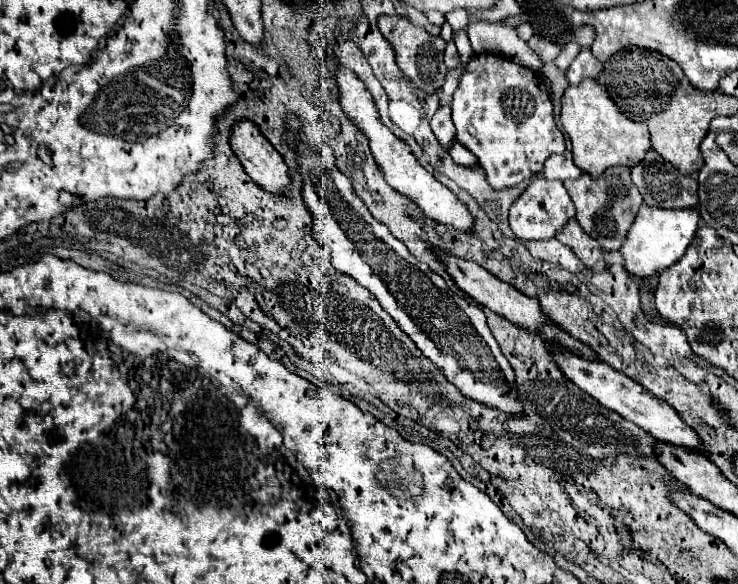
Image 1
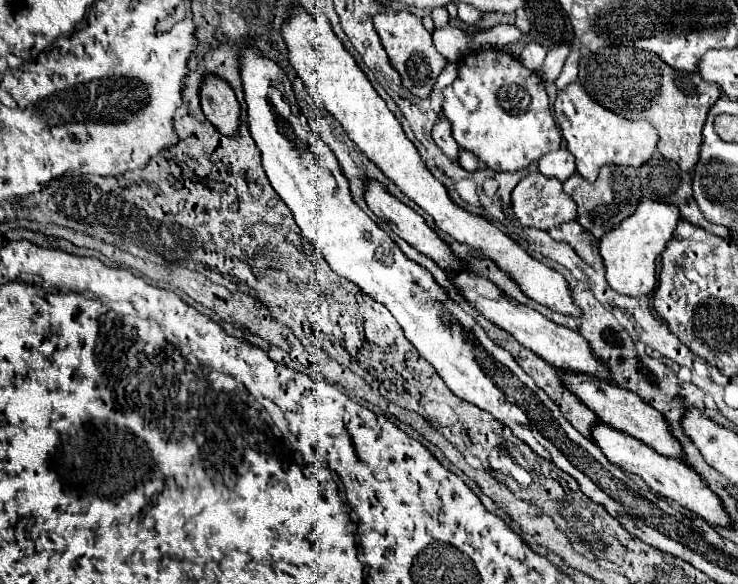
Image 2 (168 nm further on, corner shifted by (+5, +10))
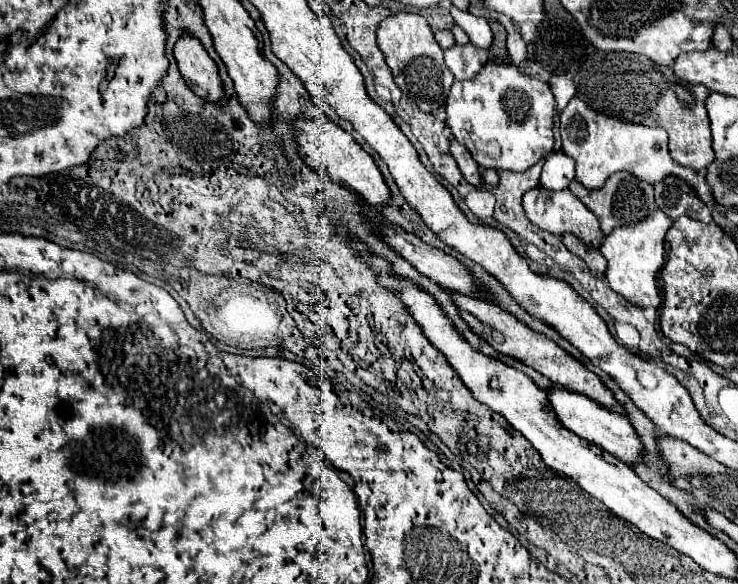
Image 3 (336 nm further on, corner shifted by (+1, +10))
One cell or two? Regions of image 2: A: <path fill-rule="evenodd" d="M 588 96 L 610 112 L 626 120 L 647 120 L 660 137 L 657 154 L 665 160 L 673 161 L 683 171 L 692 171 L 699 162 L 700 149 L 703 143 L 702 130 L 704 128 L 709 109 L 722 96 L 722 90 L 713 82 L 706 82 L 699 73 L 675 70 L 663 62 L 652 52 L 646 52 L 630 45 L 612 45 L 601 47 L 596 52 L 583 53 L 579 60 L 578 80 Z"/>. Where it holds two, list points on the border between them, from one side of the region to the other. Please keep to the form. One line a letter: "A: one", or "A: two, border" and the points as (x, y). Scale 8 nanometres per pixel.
A: one

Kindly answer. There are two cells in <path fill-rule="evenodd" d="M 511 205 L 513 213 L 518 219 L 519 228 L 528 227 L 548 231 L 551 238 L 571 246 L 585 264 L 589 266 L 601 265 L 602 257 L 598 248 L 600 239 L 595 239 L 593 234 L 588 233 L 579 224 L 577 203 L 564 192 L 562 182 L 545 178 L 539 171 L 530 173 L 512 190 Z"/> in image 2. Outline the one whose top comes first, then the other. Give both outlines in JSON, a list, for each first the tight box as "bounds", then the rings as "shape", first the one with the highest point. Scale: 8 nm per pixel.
[{"bounds":[511,171,578,231],"shape":[[[539,171],[528,174],[518,186],[515,186],[511,193],[511,205],[518,219],[519,228],[548,231],[555,226],[563,225],[564,222],[577,221],[578,217],[577,203],[564,192],[562,182],[545,178]]]},{"bounds":[548,221,602,266],"shape":[[[579,221],[564,222],[563,225],[548,230],[548,233],[558,242],[564,242],[571,246],[585,264],[589,266],[601,265],[602,257],[598,248],[600,239],[595,239],[593,234],[583,229]]]}]

